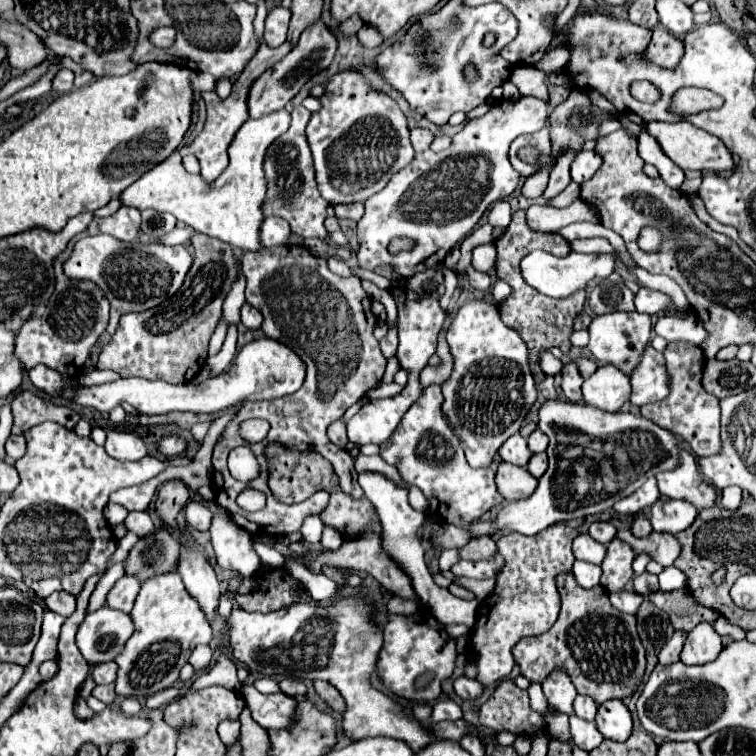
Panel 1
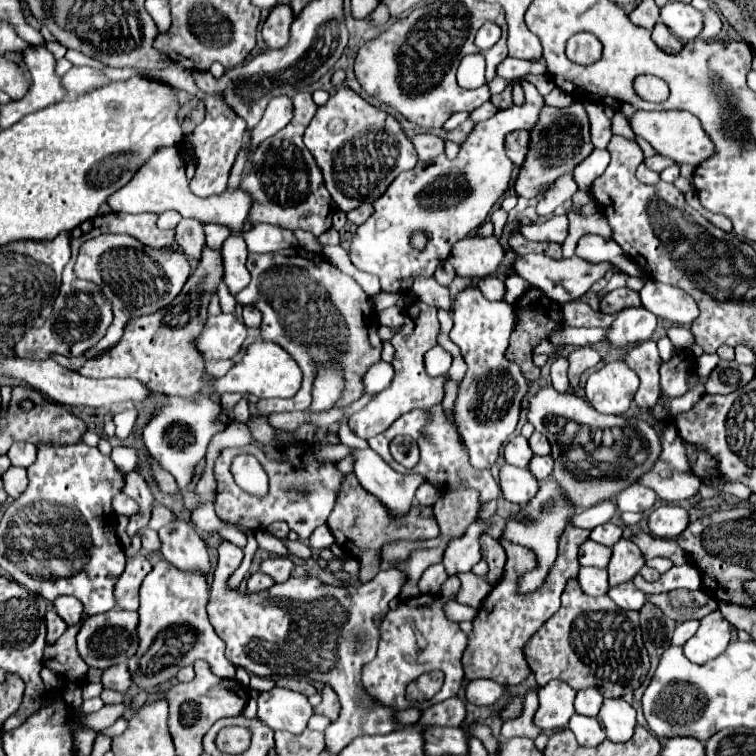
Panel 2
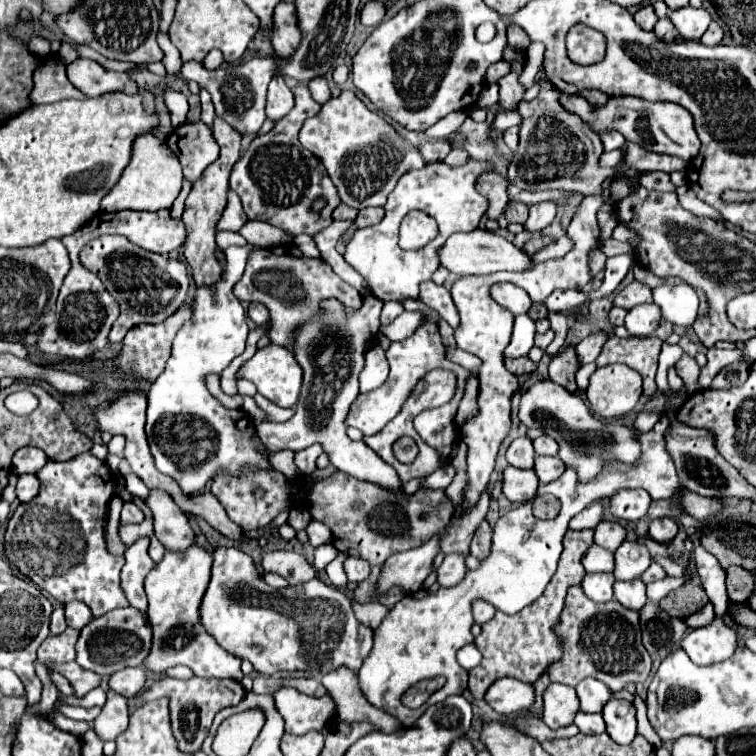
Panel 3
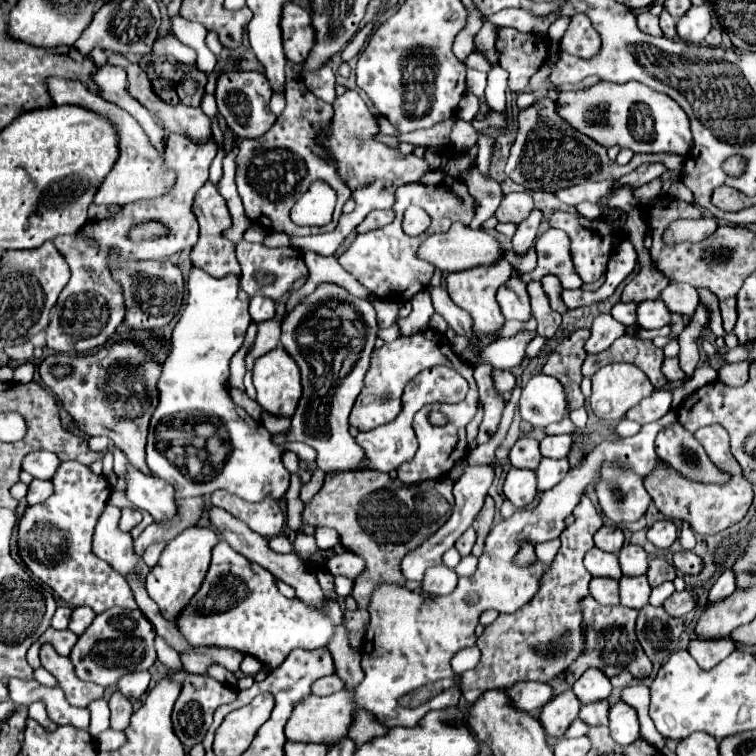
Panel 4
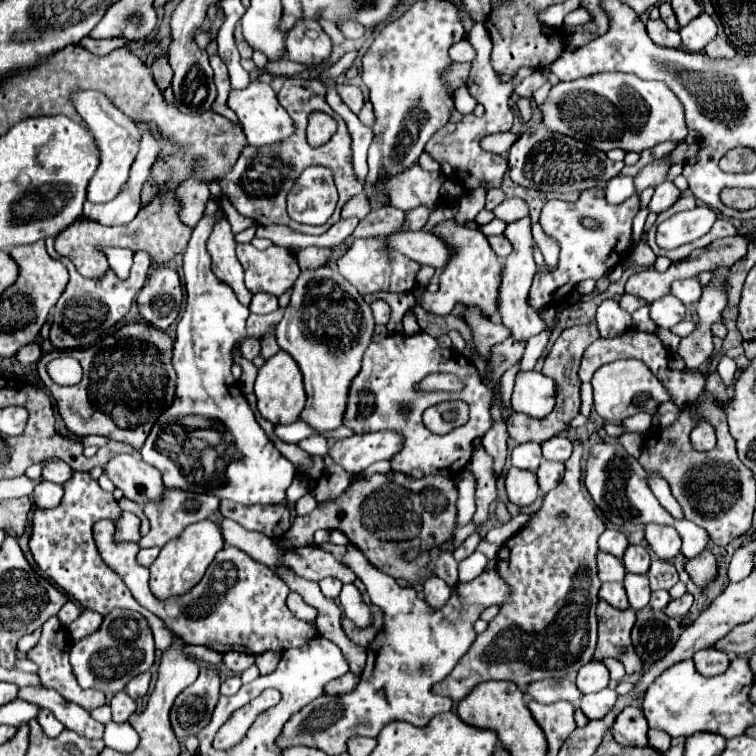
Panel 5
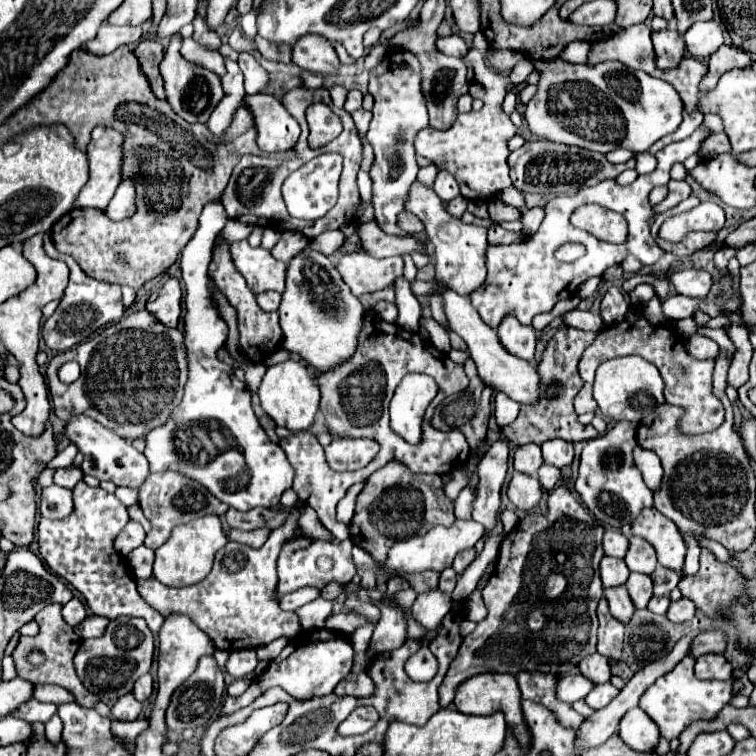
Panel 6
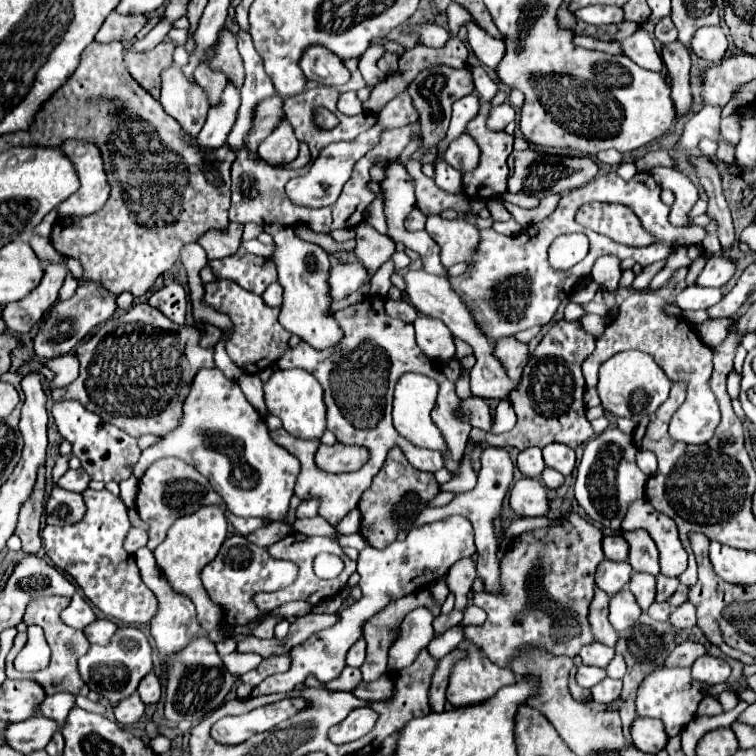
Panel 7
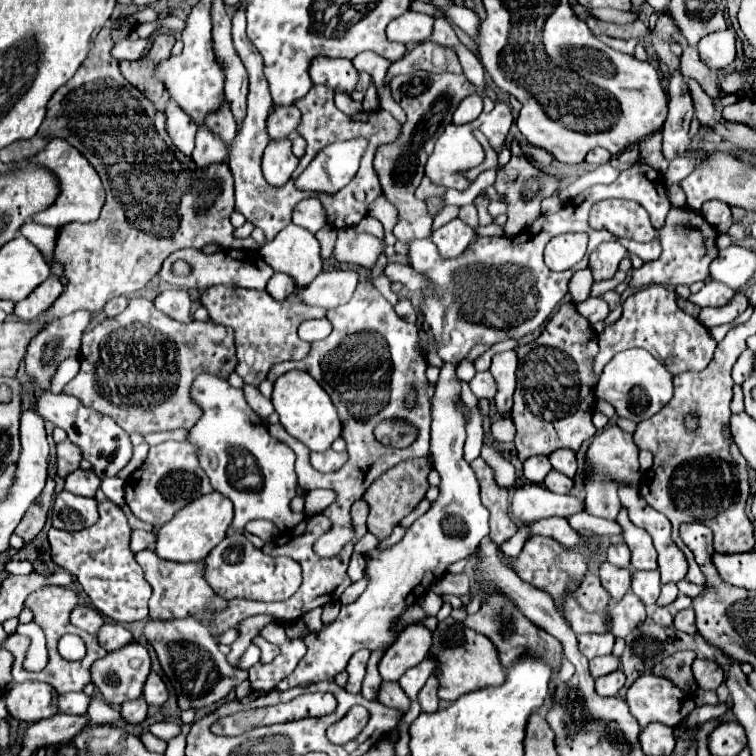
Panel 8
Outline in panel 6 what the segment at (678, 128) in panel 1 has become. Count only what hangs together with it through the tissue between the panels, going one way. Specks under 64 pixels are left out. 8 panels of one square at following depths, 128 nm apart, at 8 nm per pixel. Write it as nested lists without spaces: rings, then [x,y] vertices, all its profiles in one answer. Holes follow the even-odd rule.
[[[554,60],[534,62],[534,66],[542,76],[536,96],[526,106],[526,122],[538,138],[602,154],[614,148],[640,154],[682,124],[684,108],[678,92],[668,82],[650,78],[642,70],[626,70],[620,62],[586,66]]]

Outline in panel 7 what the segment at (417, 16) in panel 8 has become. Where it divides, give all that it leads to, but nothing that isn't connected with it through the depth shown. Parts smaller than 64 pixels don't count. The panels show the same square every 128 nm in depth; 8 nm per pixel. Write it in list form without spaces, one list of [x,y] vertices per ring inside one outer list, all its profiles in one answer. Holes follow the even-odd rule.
[[[418,24],[418,26],[408,26],[410,32],[416,32],[418,38],[422,40],[424,46],[430,46],[430,48],[440,48],[440,46],[446,46],[446,42],[450,40],[450,32],[442,26],[436,26],[436,24]],[[374,44],[374,46],[370,46],[370,48],[362,54],[362,58],[360,58],[358,68],[360,68],[360,72],[362,72],[364,80],[366,80],[366,84],[370,84],[370,86],[374,86],[374,84],[378,84],[382,78],[386,78],[384,74],[380,74],[380,70],[378,70],[378,66],[376,66],[376,60],[378,60],[380,56],[382,56],[382,46]]]

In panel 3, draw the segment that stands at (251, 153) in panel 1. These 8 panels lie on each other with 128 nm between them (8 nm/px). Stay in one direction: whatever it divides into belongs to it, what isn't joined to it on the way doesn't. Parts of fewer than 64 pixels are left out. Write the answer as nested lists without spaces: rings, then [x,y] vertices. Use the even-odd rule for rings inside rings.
[[[274,76],[268,86],[268,102],[266,102],[266,116],[268,120],[282,120],[294,106],[294,98],[290,88],[284,84],[282,76]],[[144,134],[142,138],[138,138],[138,142],[134,142],[134,158],[130,160],[130,166],[126,166],[126,170],[122,172],[118,186],[114,186],[114,190],[110,190],[110,194],[106,194],[106,198],[102,200],[102,210],[166,210],[178,198],[180,190],[182,166],[178,162],[178,156],[164,140],[152,134]]]

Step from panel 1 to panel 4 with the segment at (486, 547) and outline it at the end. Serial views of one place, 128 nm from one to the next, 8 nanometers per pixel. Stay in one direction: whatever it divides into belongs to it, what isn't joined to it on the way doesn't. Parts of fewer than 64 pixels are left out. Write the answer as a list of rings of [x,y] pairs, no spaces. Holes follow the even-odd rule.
[[[488,496],[486,502],[484,502],[484,506],[482,506],[482,510],[480,510],[480,514],[478,514],[478,518],[474,518],[474,524],[472,524],[474,530],[476,530],[476,534],[478,534],[478,540],[476,540],[474,550],[472,550],[474,556],[482,554],[484,540],[486,540],[490,528],[492,528],[492,520],[494,520],[494,500]]]

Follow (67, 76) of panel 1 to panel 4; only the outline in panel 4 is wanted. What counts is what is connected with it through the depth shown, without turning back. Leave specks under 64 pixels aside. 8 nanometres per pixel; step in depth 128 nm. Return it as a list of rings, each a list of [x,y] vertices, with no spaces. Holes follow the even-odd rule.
[[[112,64],[98,66],[96,72],[92,74],[92,90],[100,98],[104,98],[106,102],[112,102],[112,104],[120,106],[130,116],[134,116],[140,122],[140,126],[144,128],[144,132],[150,136],[154,146],[164,150],[166,132],[158,126],[156,118],[128,94],[126,70],[122,66],[112,66]]]

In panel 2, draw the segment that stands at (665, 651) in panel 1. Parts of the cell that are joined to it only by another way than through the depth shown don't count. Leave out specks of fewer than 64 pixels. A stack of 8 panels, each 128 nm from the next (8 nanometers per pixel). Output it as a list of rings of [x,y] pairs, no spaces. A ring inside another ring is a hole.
[[[690,620],[690,622],[682,622],[676,626],[674,636],[672,636],[672,646],[684,646],[688,642],[688,638],[698,630],[698,620]]]

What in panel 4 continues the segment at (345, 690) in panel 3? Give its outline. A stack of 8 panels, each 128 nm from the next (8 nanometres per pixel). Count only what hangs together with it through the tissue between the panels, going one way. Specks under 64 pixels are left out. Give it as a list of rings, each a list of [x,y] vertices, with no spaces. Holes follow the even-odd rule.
[[[338,630],[334,640],[330,642],[328,650],[330,650],[332,658],[334,658],[336,676],[340,680],[344,680],[346,690],[354,690],[354,686],[358,686],[362,682],[362,678],[364,678],[362,668],[360,668],[360,652],[354,654],[354,650],[350,650],[344,630]],[[354,710],[352,726],[348,730],[348,736],[356,742],[356,746],[362,746],[372,736],[384,736],[388,728],[378,722],[378,718],[368,710]]]

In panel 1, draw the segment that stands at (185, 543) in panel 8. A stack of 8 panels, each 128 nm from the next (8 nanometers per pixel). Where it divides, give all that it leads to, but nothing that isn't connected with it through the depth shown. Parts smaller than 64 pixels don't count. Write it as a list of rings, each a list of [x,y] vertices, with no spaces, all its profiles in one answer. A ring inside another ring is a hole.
[[[178,572],[146,580],[130,616],[134,622],[134,634],[114,660],[118,664],[116,694],[124,698],[148,698],[170,688],[178,680],[178,672],[188,662],[194,646],[208,644],[212,638],[210,624],[206,622],[198,602],[186,594]]]

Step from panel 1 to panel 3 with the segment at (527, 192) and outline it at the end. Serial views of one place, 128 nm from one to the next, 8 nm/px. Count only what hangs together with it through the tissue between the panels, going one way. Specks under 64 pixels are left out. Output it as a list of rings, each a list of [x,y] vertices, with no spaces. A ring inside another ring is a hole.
[[[548,80],[542,82],[542,92],[534,100],[522,100],[518,104],[518,112],[522,114],[522,126],[520,126],[520,146],[518,152],[512,158],[512,164],[508,168],[508,182],[530,192],[538,190],[568,190],[568,192],[578,192],[578,194],[600,194],[615,179],[616,170],[614,168],[600,168],[598,158],[602,154],[602,142],[586,122],[576,116],[566,112],[558,104],[558,94],[552,92],[552,86]]]

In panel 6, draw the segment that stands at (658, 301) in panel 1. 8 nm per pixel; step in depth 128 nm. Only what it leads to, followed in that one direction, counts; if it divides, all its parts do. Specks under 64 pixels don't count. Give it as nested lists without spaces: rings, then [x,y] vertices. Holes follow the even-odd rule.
[[[672,270],[670,282],[674,284],[676,292],[690,298],[704,298],[712,288],[712,276],[704,270]]]

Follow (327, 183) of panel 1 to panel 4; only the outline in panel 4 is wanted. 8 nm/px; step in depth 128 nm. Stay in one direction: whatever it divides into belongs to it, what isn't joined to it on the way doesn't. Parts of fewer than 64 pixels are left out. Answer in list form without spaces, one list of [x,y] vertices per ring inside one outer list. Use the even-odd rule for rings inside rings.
[[[346,90],[342,96],[334,100],[334,118],[328,126],[328,130],[322,132],[318,138],[318,144],[326,150],[328,158],[336,164],[336,172],[342,178],[342,182],[352,190],[352,198],[356,202],[356,210],[348,216],[340,216],[338,226],[332,232],[324,232],[318,236],[304,236],[304,238],[292,238],[292,246],[300,248],[302,252],[314,250],[322,256],[332,256],[336,248],[344,242],[344,238],[366,218],[368,212],[376,208],[392,208],[394,204],[394,192],[398,186],[416,182],[422,174],[426,174],[430,168],[424,158],[418,158],[414,154],[402,154],[398,148],[386,146],[376,140],[378,134],[378,120],[368,110],[364,100],[356,90]]]

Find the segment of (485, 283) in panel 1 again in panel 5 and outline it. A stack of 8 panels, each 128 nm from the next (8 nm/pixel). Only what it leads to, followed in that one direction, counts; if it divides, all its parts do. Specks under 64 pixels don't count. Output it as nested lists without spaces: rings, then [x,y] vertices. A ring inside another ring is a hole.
[[[530,216],[508,224],[504,235],[511,242],[513,250],[506,260],[504,274],[502,274],[502,286],[500,286],[500,296],[498,296],[498,312],[502,316],[502,324],[512,330],[512,336],[518,338],[518,340],[526,340],[526,338],[536,336],[542,330],[546,330],[546,324],[540,320],[538,312],[528,302],[530,284],[532,284],[534,272],[536,272],[536,262],[532,260],[534,240],[531,233]]]

